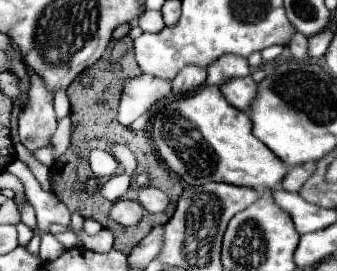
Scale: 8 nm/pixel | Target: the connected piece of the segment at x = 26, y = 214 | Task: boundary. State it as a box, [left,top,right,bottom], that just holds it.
[20,203,37,231]

